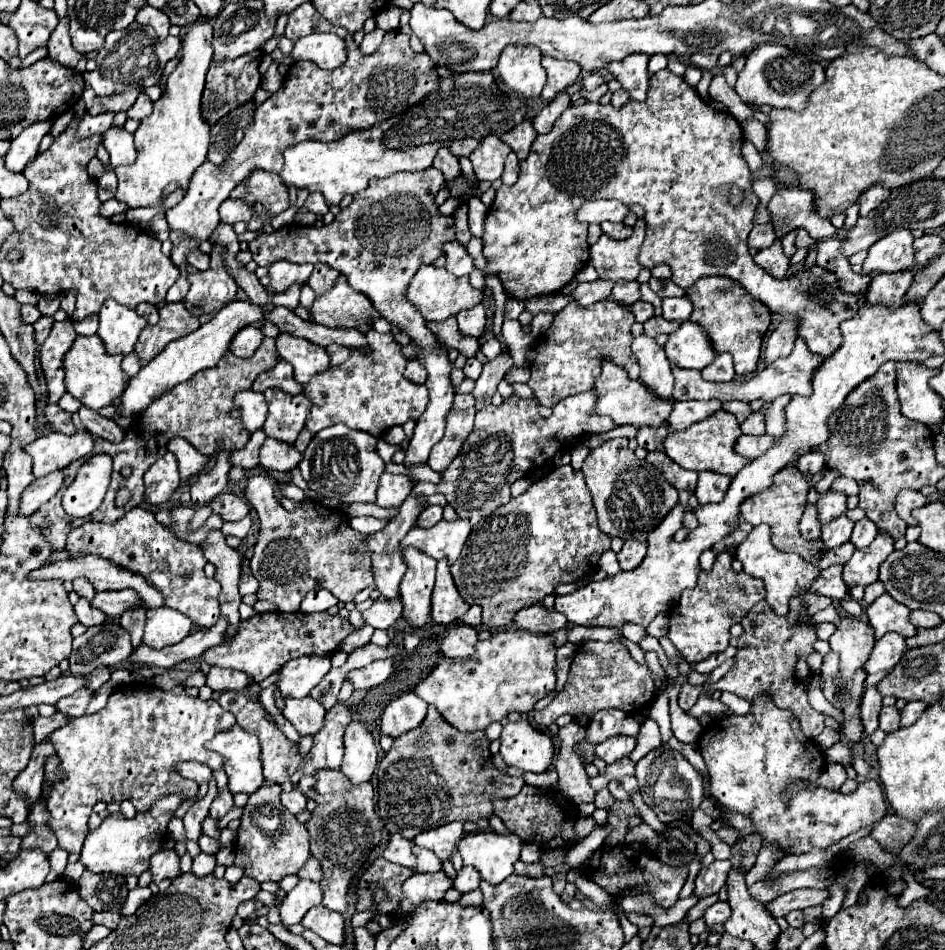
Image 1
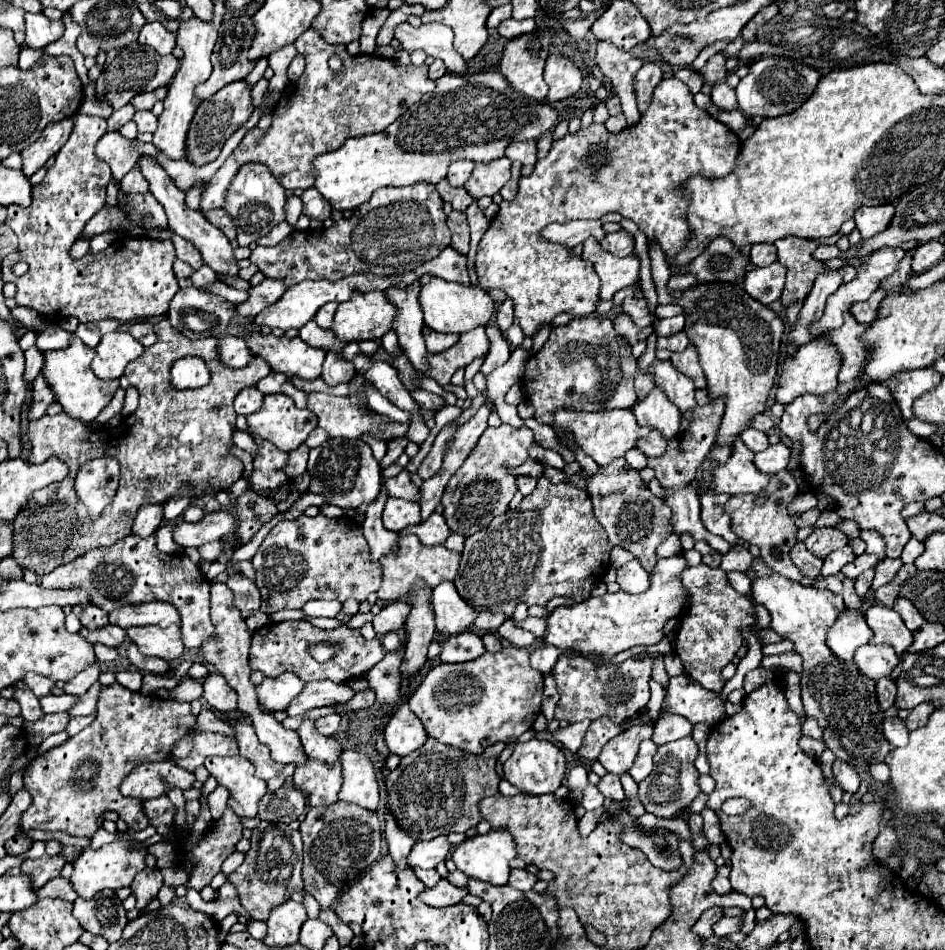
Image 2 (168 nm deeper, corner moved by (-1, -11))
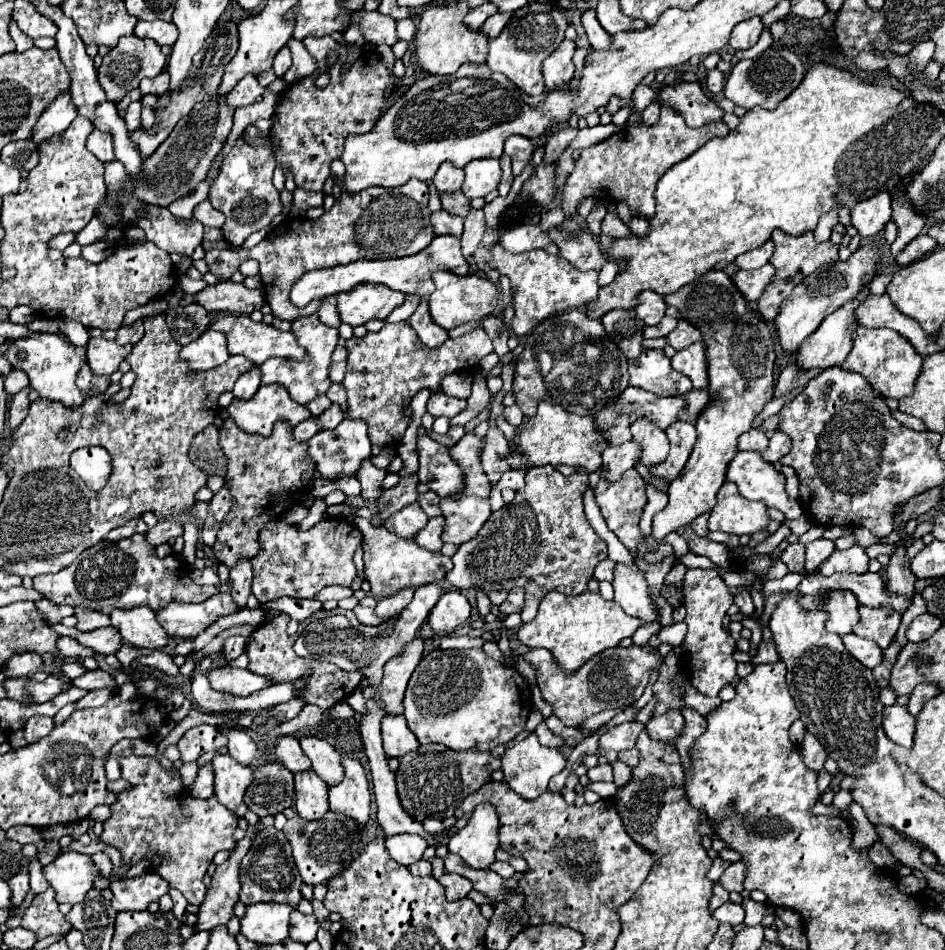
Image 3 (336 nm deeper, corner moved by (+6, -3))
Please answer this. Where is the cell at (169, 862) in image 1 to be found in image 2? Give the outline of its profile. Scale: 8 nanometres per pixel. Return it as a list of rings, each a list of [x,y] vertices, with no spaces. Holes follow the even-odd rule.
[[[142,869],[136,877],[134,877],[134,883],[130,885],[132,889],[132,895],[136,897],[136,909],[144,909],[152,897],[158,895],[162,887],[162,873],[160,869]]]

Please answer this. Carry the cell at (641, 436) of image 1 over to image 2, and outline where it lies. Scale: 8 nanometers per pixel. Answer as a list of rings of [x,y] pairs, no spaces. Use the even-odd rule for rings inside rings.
[[[698,389],[696,399],[698,399],[698,405],[694,409],[682,413],[680,431],[674,437],[674,441],[670,441],[670,447],[666,447],[666,453],[662,457],[647,458],[648,467],[656,471],[656,479],[660,481],[660,485],[664,489],[682,489],[682,487],[690,485],[696,477],[698,467],[702,465],[708,451],[716,443],[716,431],[720,425],[718,421],[722,419],[722,413],[724,413],[724,401],[722,399],[710,399],[706,389]]]

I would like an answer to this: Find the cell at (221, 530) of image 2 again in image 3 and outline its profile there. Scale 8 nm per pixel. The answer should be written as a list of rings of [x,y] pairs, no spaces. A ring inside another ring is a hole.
[[[163,519],[163,521],[159,521],[153,529],[149,529],[149,531],[145,533],[147,541],[149,541],[153,547],[157,547],[157,545],[161,545],[161,543],[167,543],[167,541],[171,541],[171,539],[175,539],[175,537],[181,537],[181,535],[183,535],[183,527],[181,527],[175,519]]]

